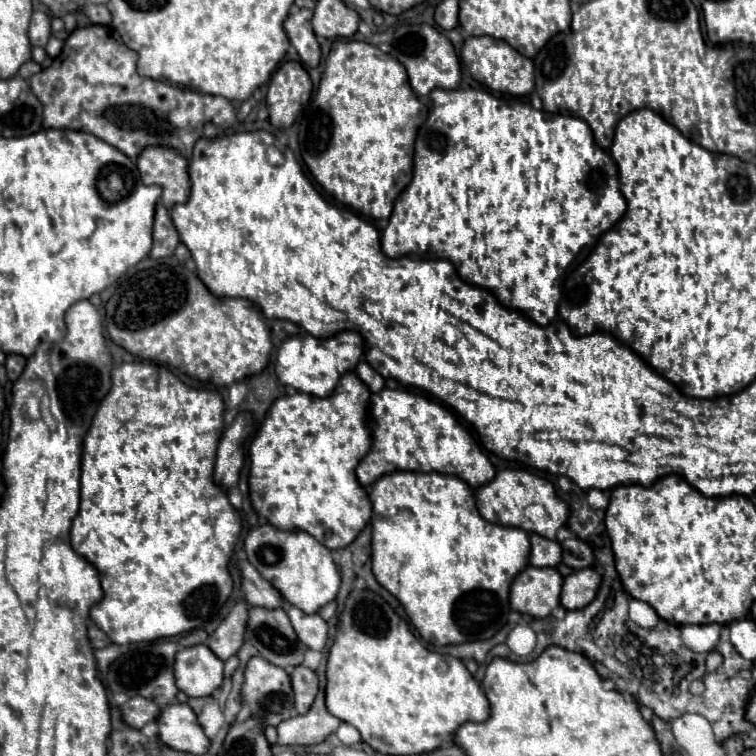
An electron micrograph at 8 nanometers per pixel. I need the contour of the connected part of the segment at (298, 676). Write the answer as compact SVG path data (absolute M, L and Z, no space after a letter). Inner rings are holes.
M293 667L293 671L289 673L291 677L291 685L293 685L293 695L295 695L295 709L297 713L305 713L309 711L309 707L313 705L313 699L319 691L319 681L317 675L307 669L307 667Z

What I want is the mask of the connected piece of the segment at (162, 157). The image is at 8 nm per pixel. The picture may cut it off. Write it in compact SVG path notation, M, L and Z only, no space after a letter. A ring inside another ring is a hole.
M147 147L137 159L141 181L163 187L165 193L161 195L161 201L169 211L173 205L185 203L189 197L191 183L187 165L189 161L185 157L165 147Z

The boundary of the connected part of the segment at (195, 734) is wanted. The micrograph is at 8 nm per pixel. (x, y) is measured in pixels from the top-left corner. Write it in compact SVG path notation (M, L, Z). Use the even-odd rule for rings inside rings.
M171 703L161 709L157 717L159 739L177 751L203 755L209 749L209 739L205 737L193 709L187 703Z

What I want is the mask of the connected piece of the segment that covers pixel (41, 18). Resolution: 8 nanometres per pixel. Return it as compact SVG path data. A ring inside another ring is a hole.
M35 11L29 25L29 41L33 47L45 47L47 39L51 35L51 23L49 17L43 11Z

